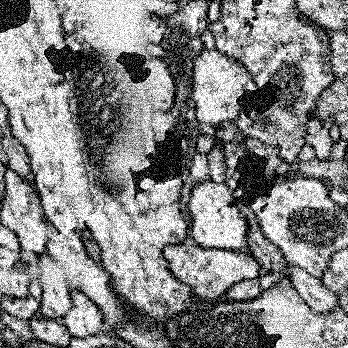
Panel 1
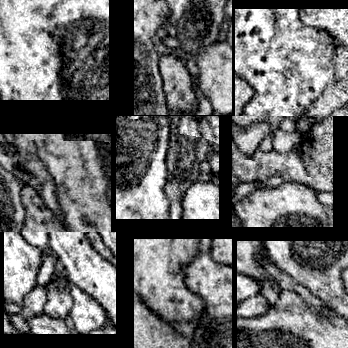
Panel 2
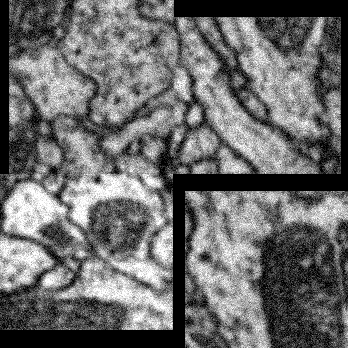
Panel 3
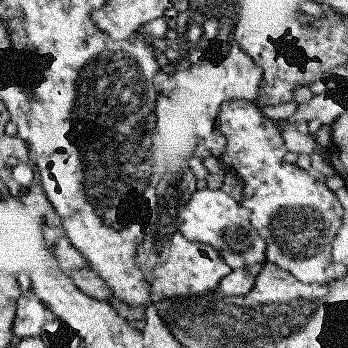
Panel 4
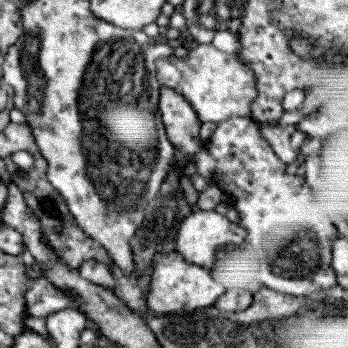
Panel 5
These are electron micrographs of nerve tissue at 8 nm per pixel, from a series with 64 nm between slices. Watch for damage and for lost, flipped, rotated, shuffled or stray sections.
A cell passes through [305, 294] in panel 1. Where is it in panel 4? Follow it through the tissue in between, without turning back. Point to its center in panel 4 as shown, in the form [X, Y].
[211, 217]

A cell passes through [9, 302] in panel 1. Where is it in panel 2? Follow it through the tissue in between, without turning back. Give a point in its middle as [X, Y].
[36, 300]

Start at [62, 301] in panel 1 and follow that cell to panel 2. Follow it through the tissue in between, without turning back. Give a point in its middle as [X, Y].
[60, 303]

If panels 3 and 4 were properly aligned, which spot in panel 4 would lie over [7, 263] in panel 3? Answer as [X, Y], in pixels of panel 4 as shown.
[186, 266]

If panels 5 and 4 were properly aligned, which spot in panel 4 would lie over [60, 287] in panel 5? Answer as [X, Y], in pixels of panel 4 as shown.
[56, 303]

